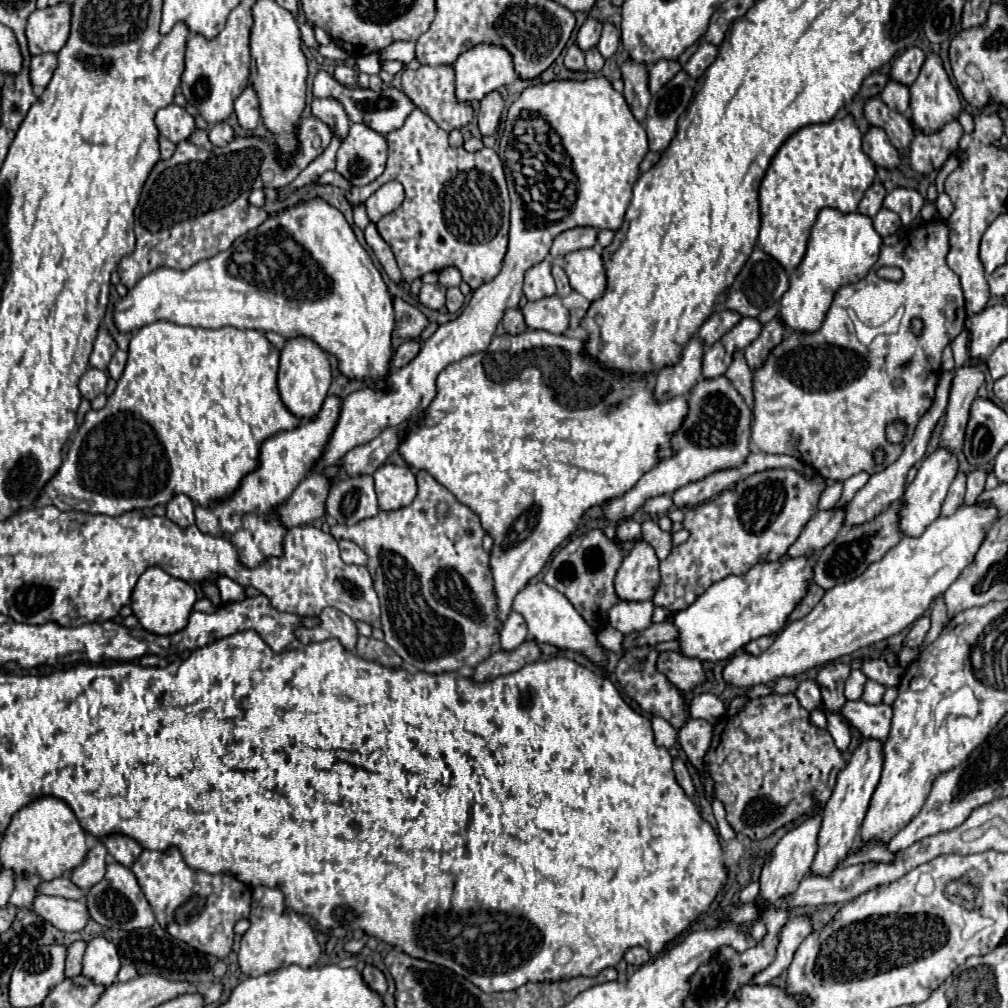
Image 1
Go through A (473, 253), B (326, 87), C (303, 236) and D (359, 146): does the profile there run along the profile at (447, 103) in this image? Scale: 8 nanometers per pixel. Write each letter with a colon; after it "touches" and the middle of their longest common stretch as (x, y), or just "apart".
A: touches (432, 119)
B: touches (407, 96)
C: apart
D: apart

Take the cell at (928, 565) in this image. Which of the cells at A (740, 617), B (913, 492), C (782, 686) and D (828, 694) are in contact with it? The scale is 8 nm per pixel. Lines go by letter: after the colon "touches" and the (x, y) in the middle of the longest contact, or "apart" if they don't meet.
A: touches (781, 628)
B: touches (923, 530)
C: touches (780, 677)
D: touches (833, 661)

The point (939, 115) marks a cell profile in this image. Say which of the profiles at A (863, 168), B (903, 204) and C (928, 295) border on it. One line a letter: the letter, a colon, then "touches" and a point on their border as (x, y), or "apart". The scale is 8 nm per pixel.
A: apart
B: apart
C: apart

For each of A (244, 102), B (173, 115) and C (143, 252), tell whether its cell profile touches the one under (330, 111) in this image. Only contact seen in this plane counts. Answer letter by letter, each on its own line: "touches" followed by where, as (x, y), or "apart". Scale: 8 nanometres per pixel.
A: apart
B: apart
C: touches (324, 122)

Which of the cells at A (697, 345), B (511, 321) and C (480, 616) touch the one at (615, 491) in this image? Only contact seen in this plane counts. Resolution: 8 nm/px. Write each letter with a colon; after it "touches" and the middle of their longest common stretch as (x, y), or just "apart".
A: touches (666, 399)
B: touches (517, 334)
C: touches (455, 497)

